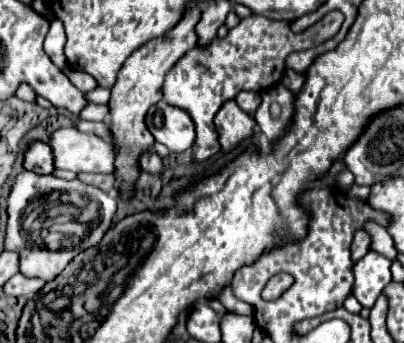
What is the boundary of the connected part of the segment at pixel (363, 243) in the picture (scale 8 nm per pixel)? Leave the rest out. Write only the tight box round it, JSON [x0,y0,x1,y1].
[352,231,372,261]

